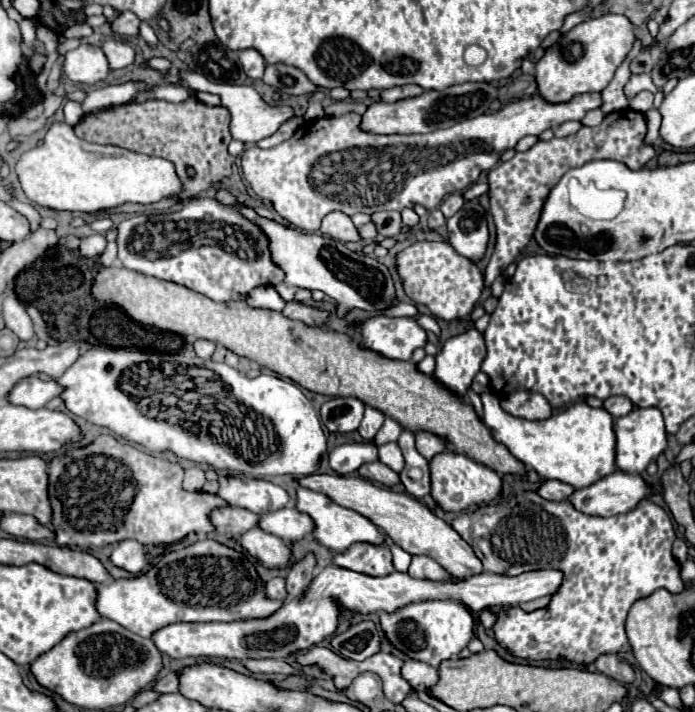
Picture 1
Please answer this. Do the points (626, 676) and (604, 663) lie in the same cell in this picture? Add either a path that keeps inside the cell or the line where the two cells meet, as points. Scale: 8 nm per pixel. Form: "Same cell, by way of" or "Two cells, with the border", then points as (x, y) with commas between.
Same cell, by way of (615, 670)

